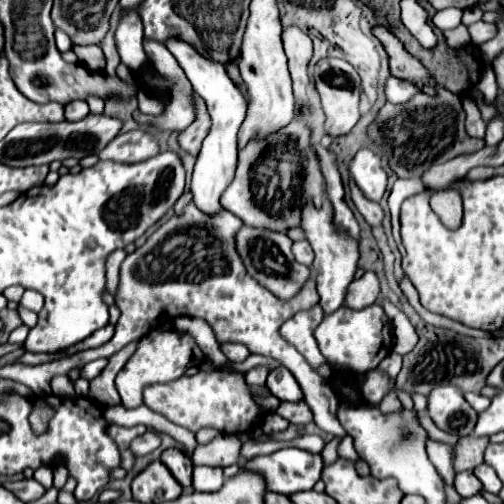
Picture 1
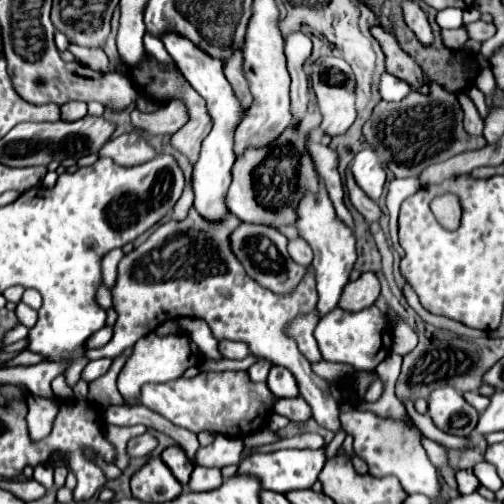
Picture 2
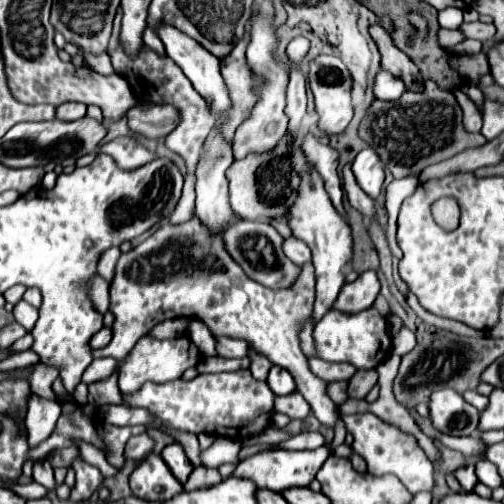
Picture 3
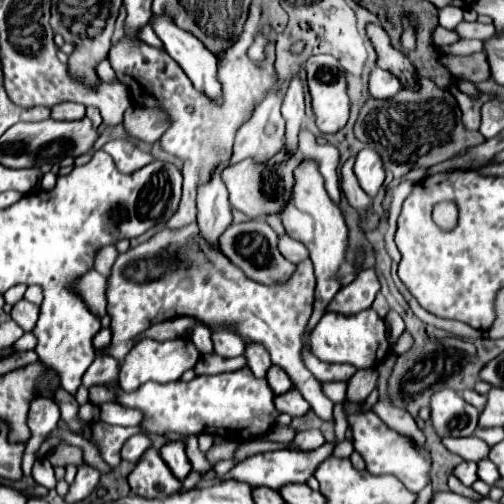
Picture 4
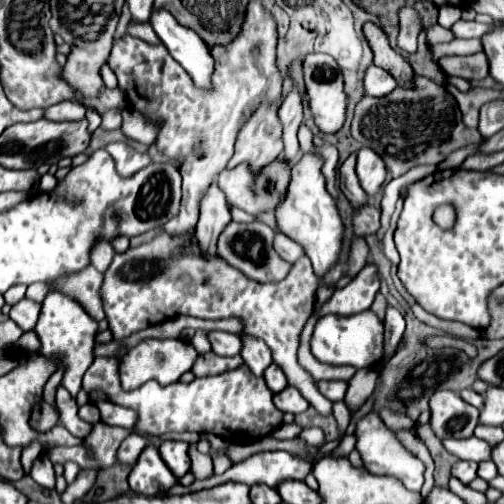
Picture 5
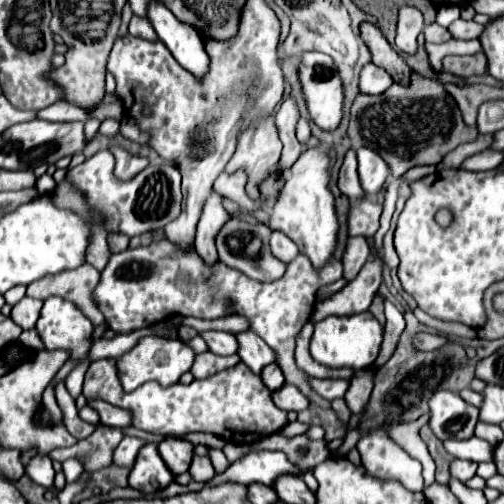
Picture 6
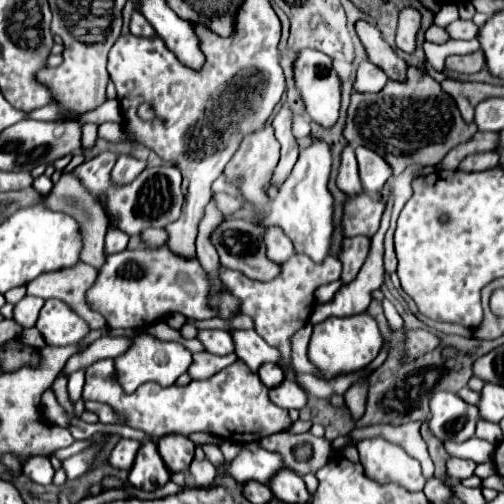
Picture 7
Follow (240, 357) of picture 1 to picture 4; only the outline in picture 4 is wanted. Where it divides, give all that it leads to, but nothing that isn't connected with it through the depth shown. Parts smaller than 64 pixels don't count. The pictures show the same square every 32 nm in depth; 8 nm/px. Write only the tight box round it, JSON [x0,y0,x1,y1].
[212,332,246,358]

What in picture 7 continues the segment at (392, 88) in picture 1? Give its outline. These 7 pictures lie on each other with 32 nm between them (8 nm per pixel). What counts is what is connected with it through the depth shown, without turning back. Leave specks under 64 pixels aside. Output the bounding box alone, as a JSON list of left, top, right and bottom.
[354,62,388,92]

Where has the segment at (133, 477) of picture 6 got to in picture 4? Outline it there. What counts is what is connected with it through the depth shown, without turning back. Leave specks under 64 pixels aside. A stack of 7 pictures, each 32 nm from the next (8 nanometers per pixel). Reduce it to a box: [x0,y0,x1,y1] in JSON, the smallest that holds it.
[128,448,182,498]

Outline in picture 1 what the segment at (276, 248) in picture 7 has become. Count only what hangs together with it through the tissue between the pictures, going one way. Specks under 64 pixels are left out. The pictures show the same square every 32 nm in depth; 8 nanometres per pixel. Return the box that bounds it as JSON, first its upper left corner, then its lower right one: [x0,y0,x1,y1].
[292,240,314,266]

